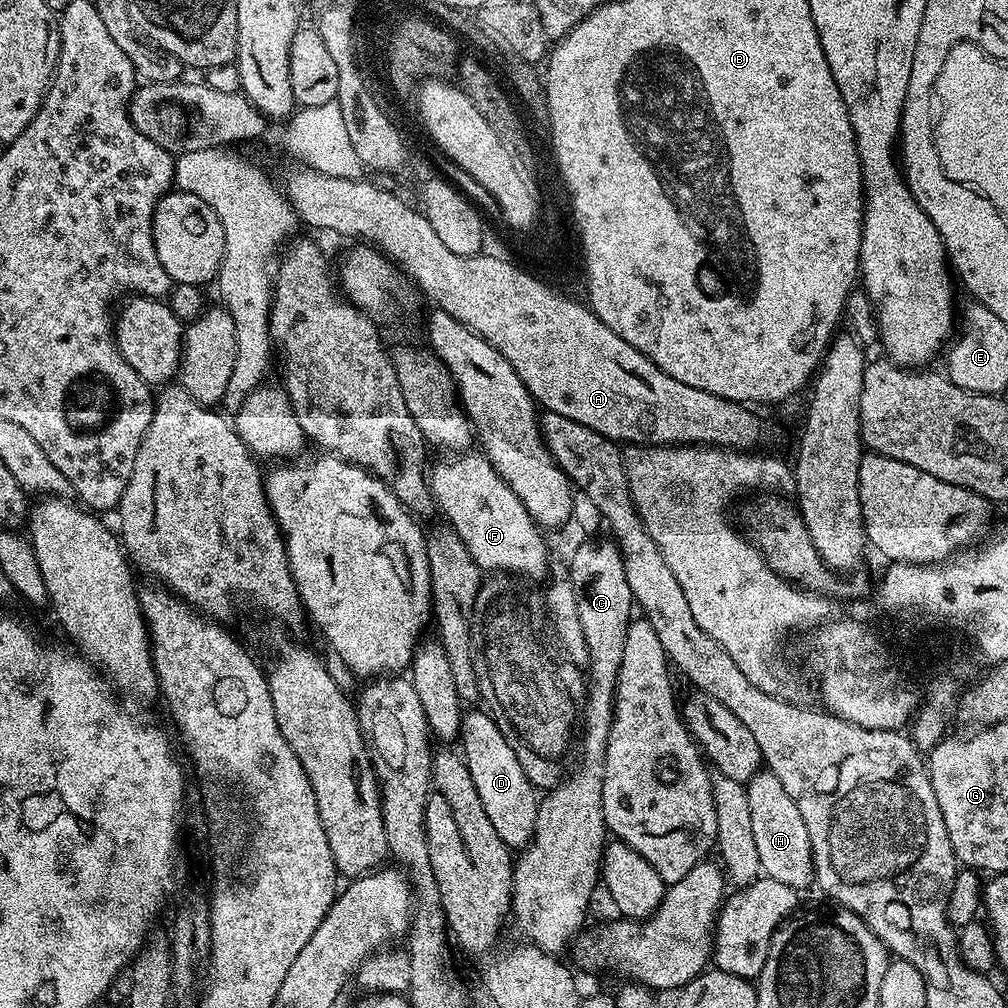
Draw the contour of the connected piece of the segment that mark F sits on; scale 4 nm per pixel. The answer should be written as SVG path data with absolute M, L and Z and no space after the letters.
M469 450L463 454L452 454L448 460L440 460L436 465L430 468L430 487L432 489L432 499L435 507L440 508L443 519L466 542L466 550L470 550L470 558L485 573L488 574L508 574L504 572L513 572L516 576L525 576L528 580L543 581L549 575L550 554L548 546L544 542L540 526L532 519L531 514L526 510L526 506L502 482L502 478L492 468L492 463L484 457L483 454L477 454Z

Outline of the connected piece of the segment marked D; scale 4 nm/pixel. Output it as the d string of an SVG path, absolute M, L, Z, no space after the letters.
M465 711L464 721L460 723L459 743L464 743L462 755L470 770L470 778L474 781L474 790L478 790L478 798L482 798L482 807L486 815L498 830L498 838L507 844L509 849L523 849L532 840L534 822L536 821L537 789L526 778L526 770L518 762L518 754L510 750L510 742L502 738L502 730L487 711Z

